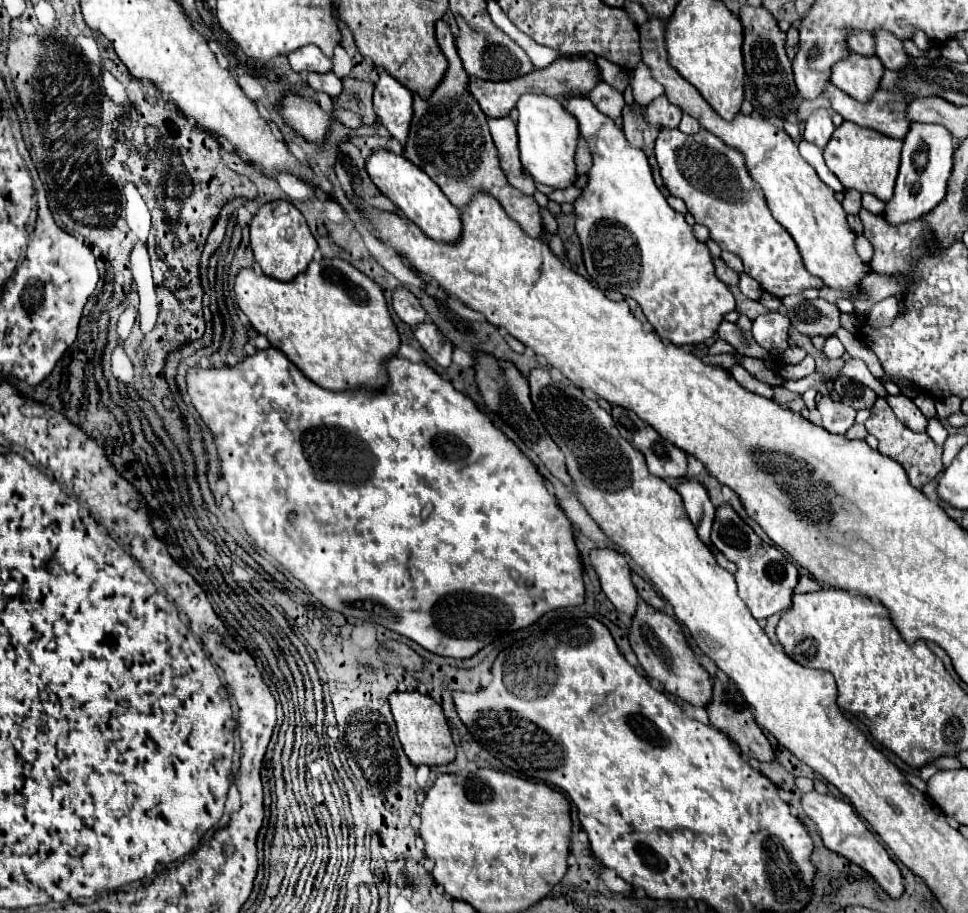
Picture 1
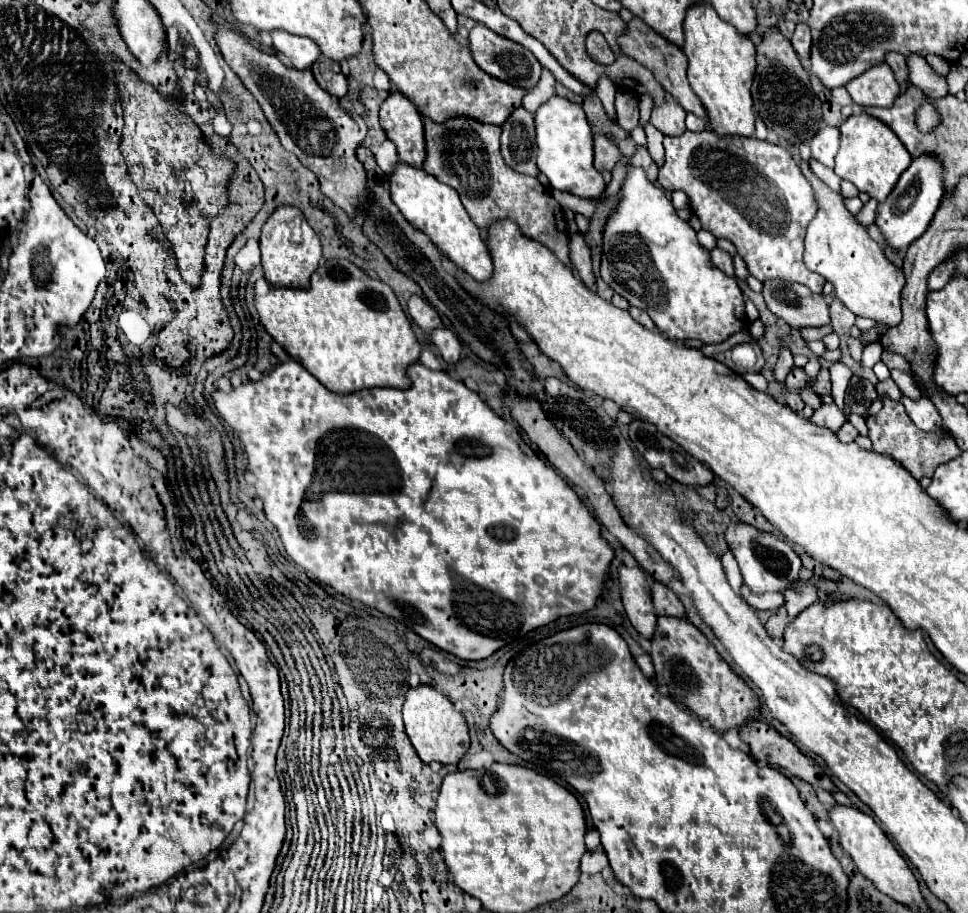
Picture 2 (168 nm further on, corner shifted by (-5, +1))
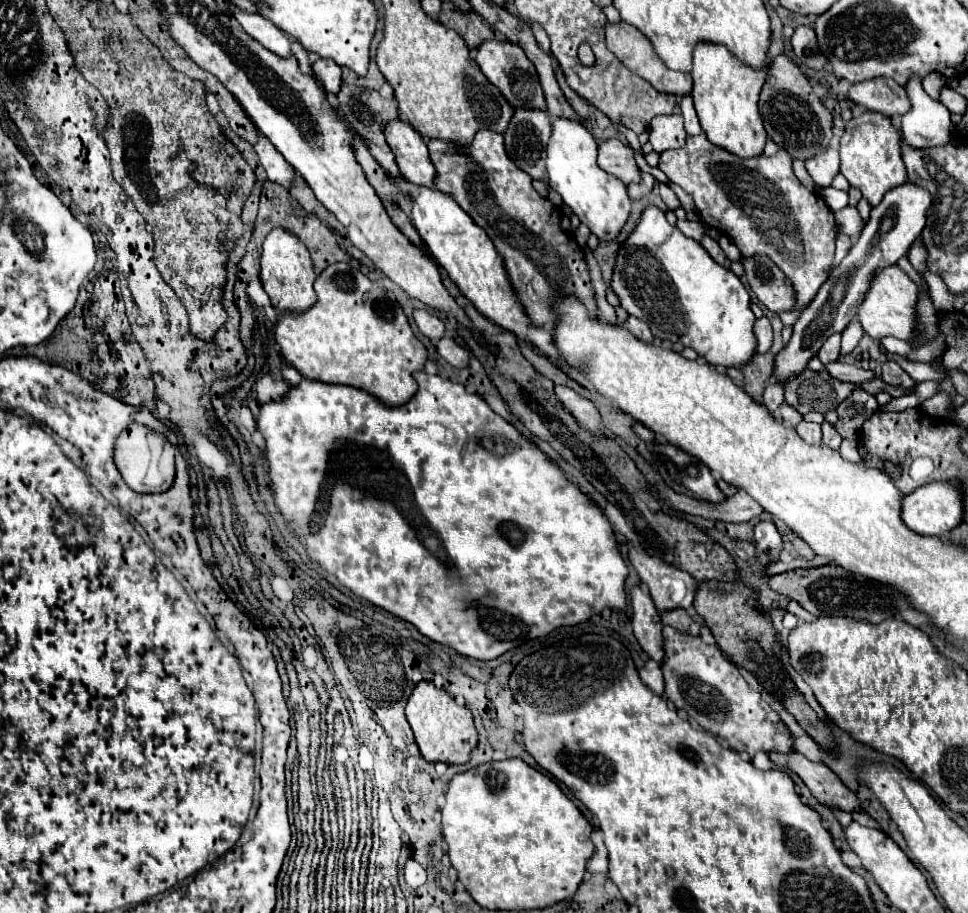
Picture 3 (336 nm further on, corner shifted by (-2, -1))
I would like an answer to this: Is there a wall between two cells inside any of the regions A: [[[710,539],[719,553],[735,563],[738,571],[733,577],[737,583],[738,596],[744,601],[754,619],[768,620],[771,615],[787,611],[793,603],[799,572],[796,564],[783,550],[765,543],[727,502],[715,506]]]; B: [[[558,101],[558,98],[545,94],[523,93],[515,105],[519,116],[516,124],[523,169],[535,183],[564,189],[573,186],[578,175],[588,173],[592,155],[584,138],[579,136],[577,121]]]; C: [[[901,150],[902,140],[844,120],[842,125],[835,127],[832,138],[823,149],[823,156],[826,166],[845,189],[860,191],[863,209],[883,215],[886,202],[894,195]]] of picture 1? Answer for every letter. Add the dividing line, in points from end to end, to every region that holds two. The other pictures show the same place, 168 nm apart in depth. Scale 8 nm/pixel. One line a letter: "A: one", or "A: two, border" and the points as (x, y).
A: one
B: two, border (578, 135), (573, 156), (577, 175)
C: two, border (861, 194), (863, 192), (871, 192), (879, 200), (885, 202)

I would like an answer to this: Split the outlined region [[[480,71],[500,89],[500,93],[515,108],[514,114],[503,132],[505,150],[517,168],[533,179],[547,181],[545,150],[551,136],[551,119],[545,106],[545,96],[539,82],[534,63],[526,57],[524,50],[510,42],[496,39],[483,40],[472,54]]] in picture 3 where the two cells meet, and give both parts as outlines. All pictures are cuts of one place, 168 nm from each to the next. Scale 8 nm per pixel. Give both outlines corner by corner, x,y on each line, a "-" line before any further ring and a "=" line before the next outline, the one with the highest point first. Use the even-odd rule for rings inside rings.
483,40
475,48
472,57
488,81
497,86
497,89
500,89
500,93
508,99
508,103
515,109
545,109
545,96
536,67
526,57
524,50
520,46
513,44
509,40
=
518,108
503,132
508,157
533,179
547,181
545,150
551,119
546,109

